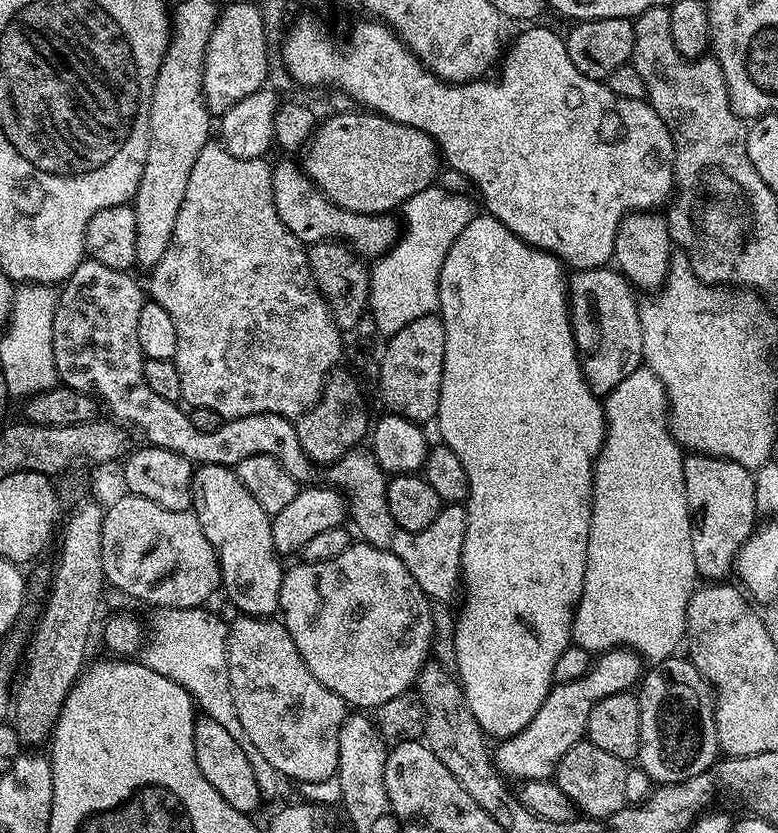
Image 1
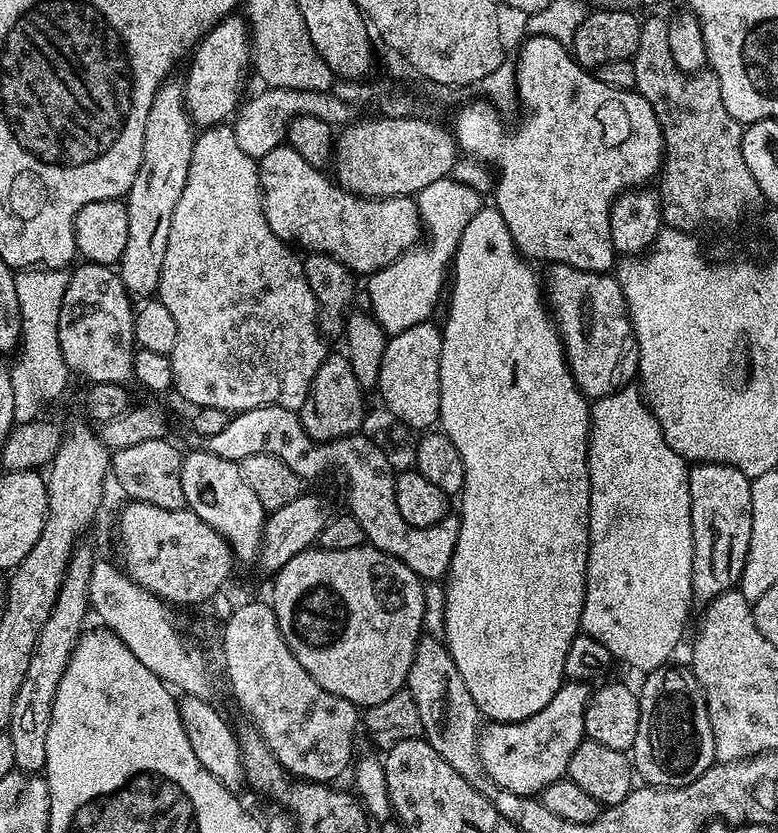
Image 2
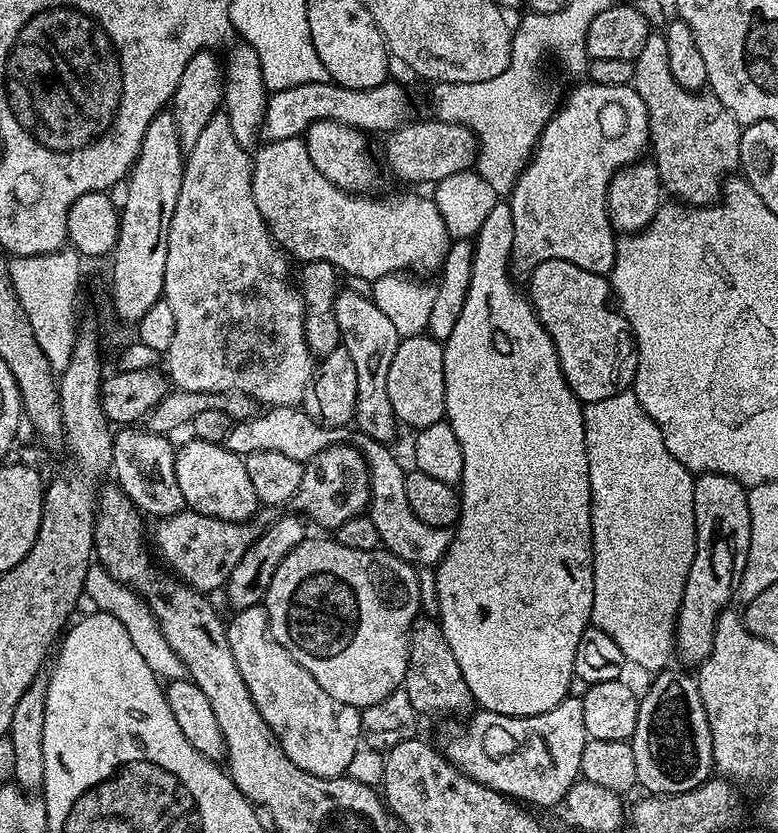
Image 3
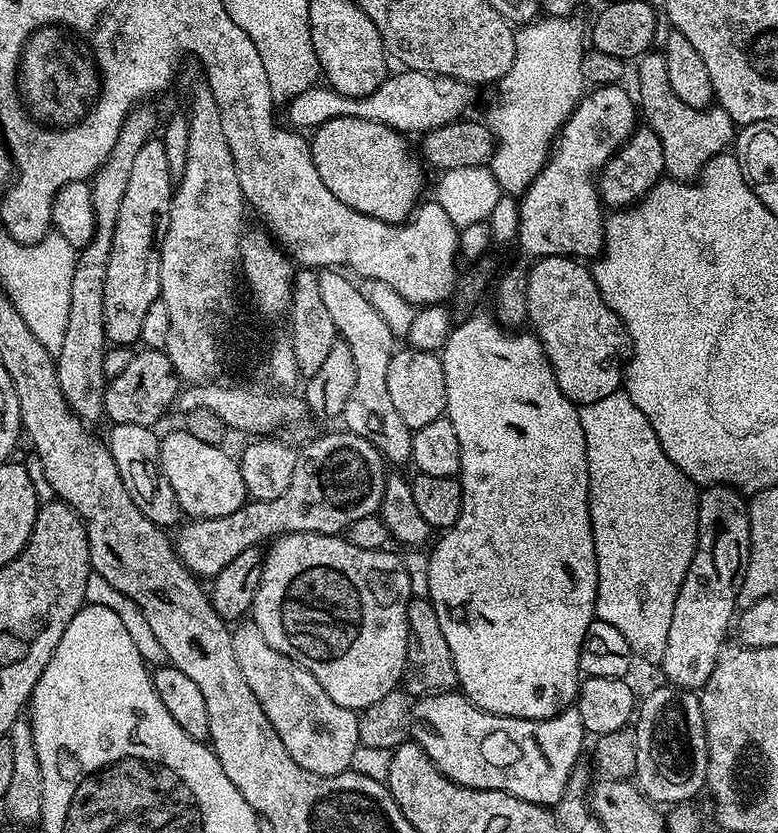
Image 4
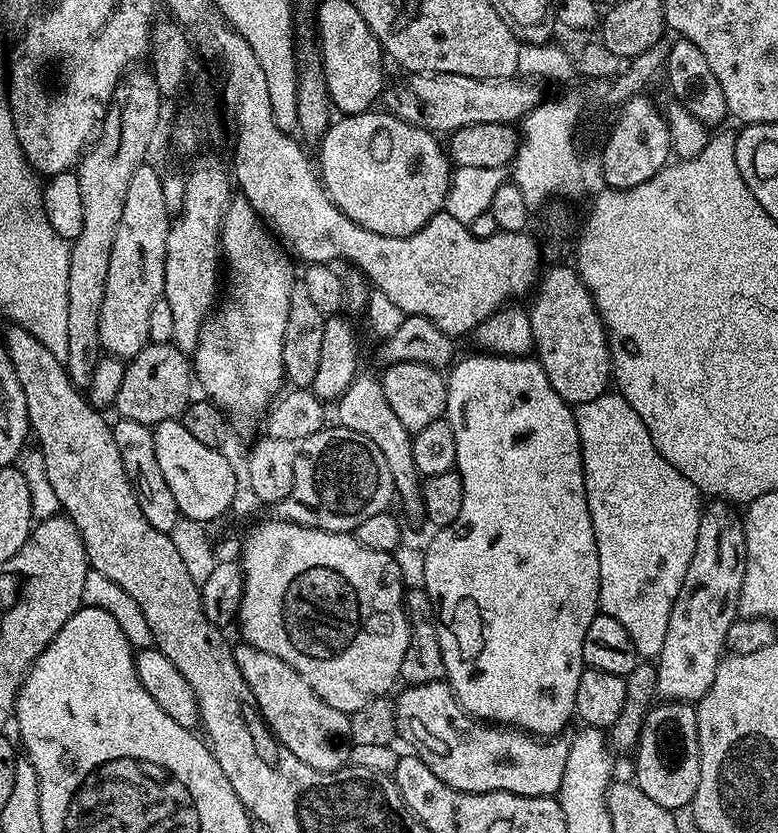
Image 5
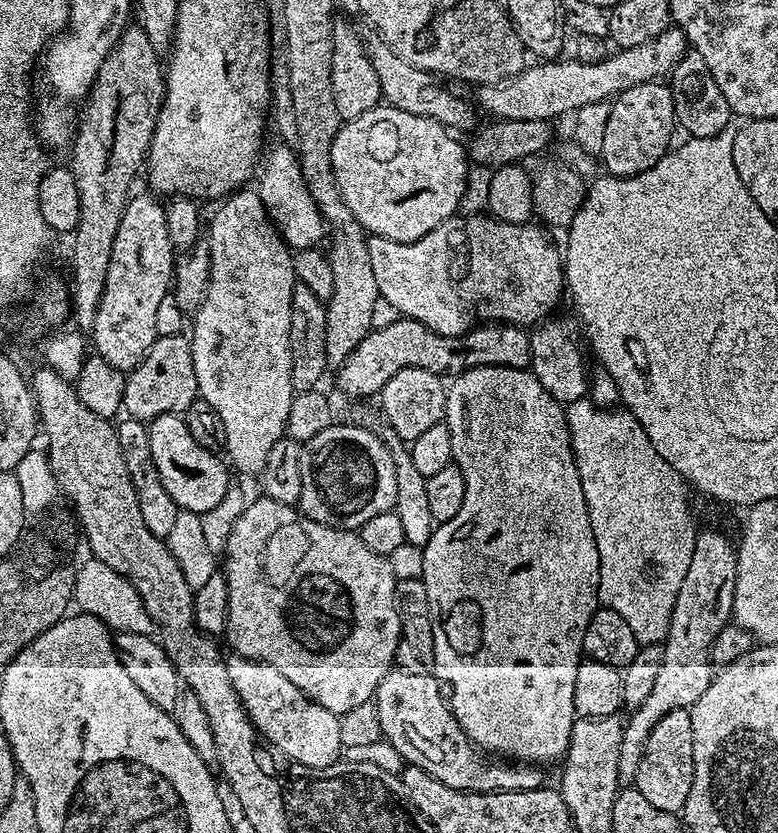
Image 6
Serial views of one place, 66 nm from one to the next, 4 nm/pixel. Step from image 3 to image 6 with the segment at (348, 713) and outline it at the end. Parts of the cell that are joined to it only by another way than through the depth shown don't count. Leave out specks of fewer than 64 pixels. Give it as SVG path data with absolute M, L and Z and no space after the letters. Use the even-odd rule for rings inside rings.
M238 655L231 659L227 661L230 682L236 687L248 719L269 745L311 768L329 768L341 759L340 717L326 710L326 706L315 704L294 682L290 682L290 678L286 678L286 674L282 674L282 670L274 670L274 666L257 660L243 660Z

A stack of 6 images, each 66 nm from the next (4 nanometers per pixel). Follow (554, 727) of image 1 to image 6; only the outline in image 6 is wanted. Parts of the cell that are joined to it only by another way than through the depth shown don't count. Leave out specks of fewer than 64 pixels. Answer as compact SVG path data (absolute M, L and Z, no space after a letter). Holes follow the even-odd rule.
M393 666L386 674L386 678L382 678L374 697L374 703L378 710L378 722L382 722L382 737L387 740L390 746L394 746L394 750L398 750L405 765L413 764L426 770L426 774L438 778L438 782L444 783L445 786L463 792L525 792L541 787L542 780L536 773L539 771L519 772L516 768L507 768L504 765L507 763L487 764L483 760L485 757L482 755L481 749L468 739L462 726L457 722L451 707L446 703L445 689L435 675L412 674L410 670Z

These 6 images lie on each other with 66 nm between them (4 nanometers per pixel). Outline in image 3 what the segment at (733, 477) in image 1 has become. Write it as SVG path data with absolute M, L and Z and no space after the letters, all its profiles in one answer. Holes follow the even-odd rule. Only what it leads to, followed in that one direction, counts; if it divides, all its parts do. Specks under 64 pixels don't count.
M706 472L697 475L694 480L694 522L696 523L696 549L694 550L694 562L690 562L690 574L686 578L686 590L682 590L682 606L678 612L676 619L676 647L675 651L688 664L699 666L704 663L704 659L710 654L710 650L714 646L714 630L718 618L729 607L728 604L733 599L737 599L740 591L740 583L742 582L742 570L746 570L746 558L750 554L750 506L748 505L748 489L743 484L739 484L734 478L723 476L722 474L714 474Z

